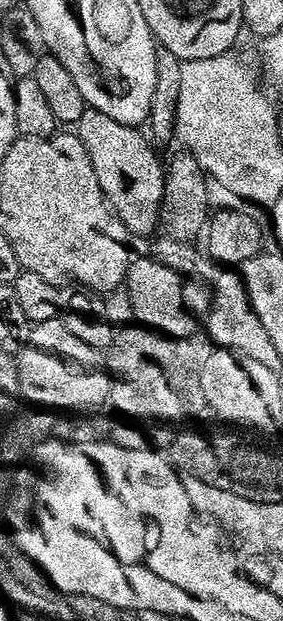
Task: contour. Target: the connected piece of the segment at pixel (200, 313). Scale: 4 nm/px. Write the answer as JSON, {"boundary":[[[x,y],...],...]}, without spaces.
{"boundary":[[[132,257],[127,266],[125,291],[127,302],[131,305],[131,314],[136,323],[146,326],[168,338],[192,337],[195,329],[200,329],[201,320],[206,319],[211,310],[212,287],[207,286],[195,274],[187,270],[178,270],[159,258]]]}

